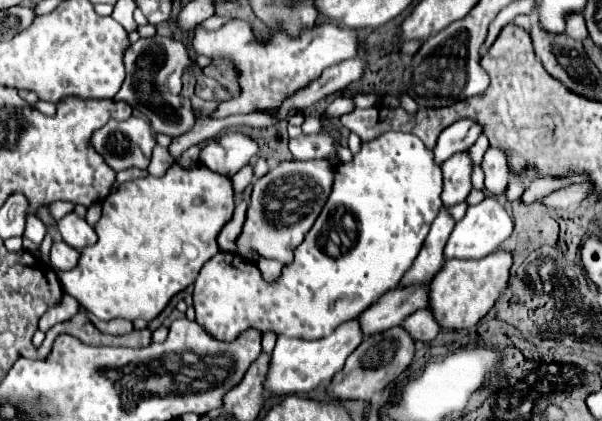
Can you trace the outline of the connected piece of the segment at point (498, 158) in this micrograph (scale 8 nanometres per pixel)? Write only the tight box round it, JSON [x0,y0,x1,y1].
[481,148,509,196]

